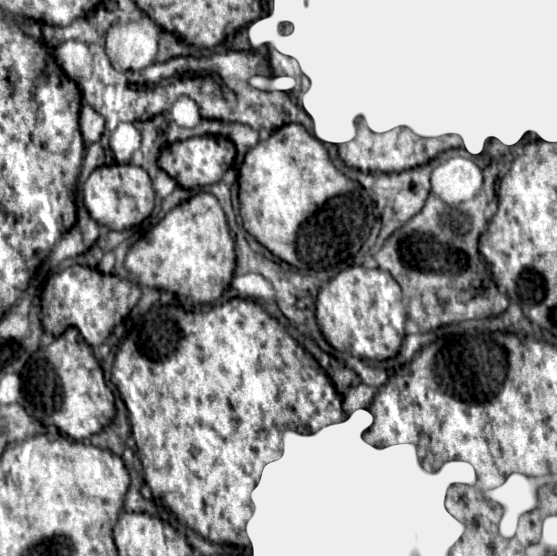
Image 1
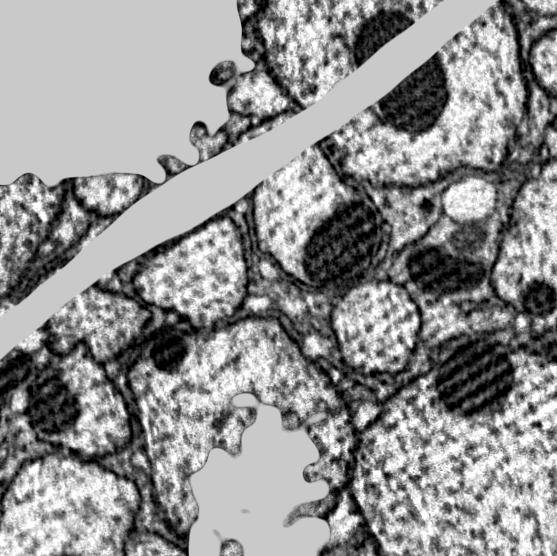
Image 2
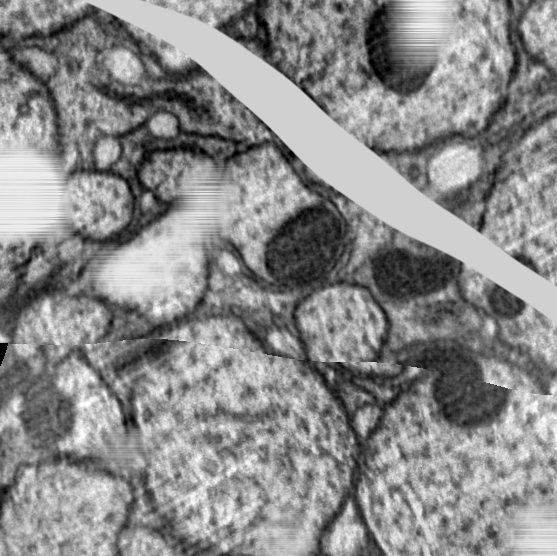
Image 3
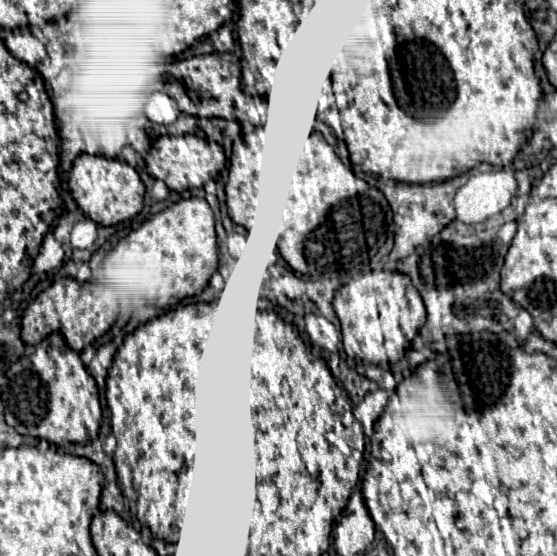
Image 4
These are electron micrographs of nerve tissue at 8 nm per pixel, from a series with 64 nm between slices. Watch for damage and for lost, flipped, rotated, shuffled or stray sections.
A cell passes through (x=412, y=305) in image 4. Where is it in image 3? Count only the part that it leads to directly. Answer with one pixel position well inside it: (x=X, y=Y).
(x=342, y=327)

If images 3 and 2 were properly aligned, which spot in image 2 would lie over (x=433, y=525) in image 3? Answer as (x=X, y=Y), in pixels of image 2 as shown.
(x=433, y=512)

